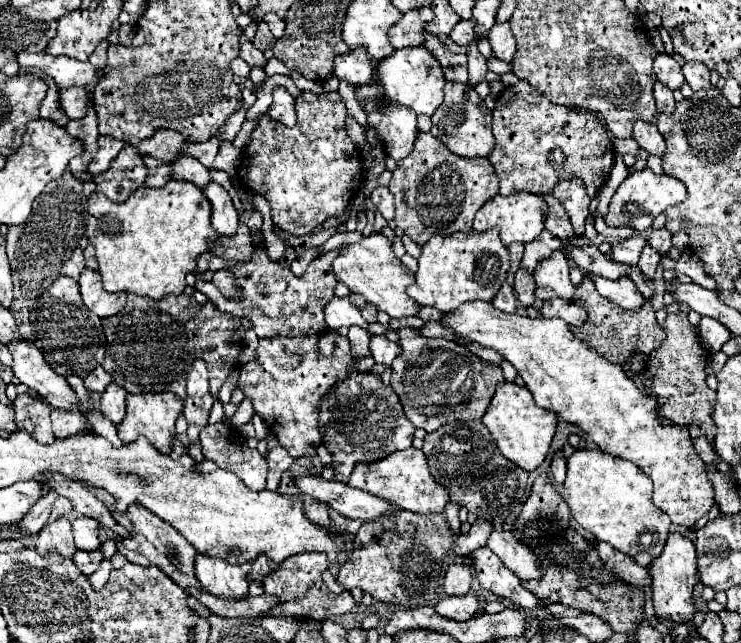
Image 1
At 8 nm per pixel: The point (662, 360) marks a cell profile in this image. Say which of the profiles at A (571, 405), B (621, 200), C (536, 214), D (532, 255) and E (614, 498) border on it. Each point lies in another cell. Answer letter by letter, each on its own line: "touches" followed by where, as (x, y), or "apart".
A: touches (663, 418)
B: apart
C: apart
D: apart
E: apart

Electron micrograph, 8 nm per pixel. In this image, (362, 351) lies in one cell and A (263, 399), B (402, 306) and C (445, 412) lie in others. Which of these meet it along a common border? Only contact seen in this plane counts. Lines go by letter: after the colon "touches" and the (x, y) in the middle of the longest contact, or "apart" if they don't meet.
A: touches (350, 349)
B: apart
C: apart

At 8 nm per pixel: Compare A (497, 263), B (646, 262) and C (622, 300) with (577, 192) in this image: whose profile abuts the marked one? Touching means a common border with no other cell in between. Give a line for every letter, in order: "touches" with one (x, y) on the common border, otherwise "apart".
A: apart
B: apart
C: apart

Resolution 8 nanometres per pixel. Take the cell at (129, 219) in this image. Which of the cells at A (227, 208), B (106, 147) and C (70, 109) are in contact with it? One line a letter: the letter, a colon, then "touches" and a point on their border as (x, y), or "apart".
A: touches (210, 210)
B: apart
C: apart

